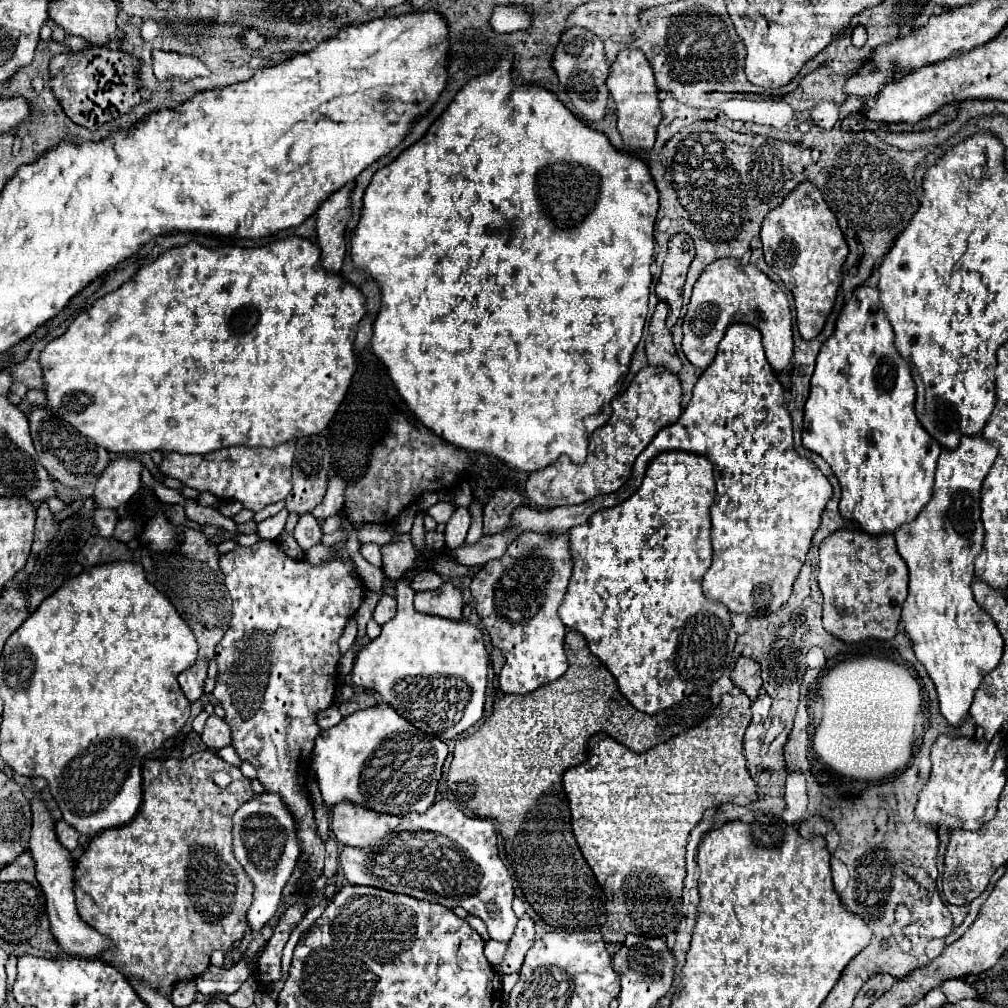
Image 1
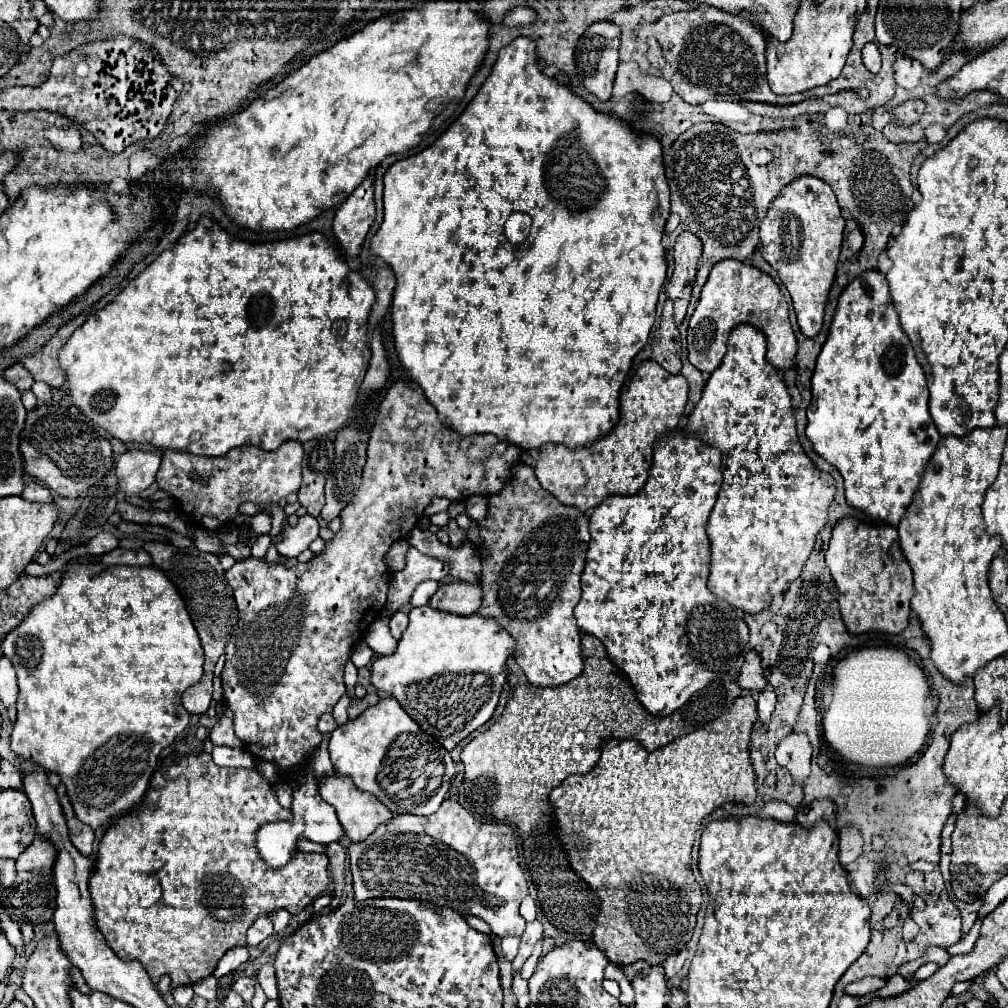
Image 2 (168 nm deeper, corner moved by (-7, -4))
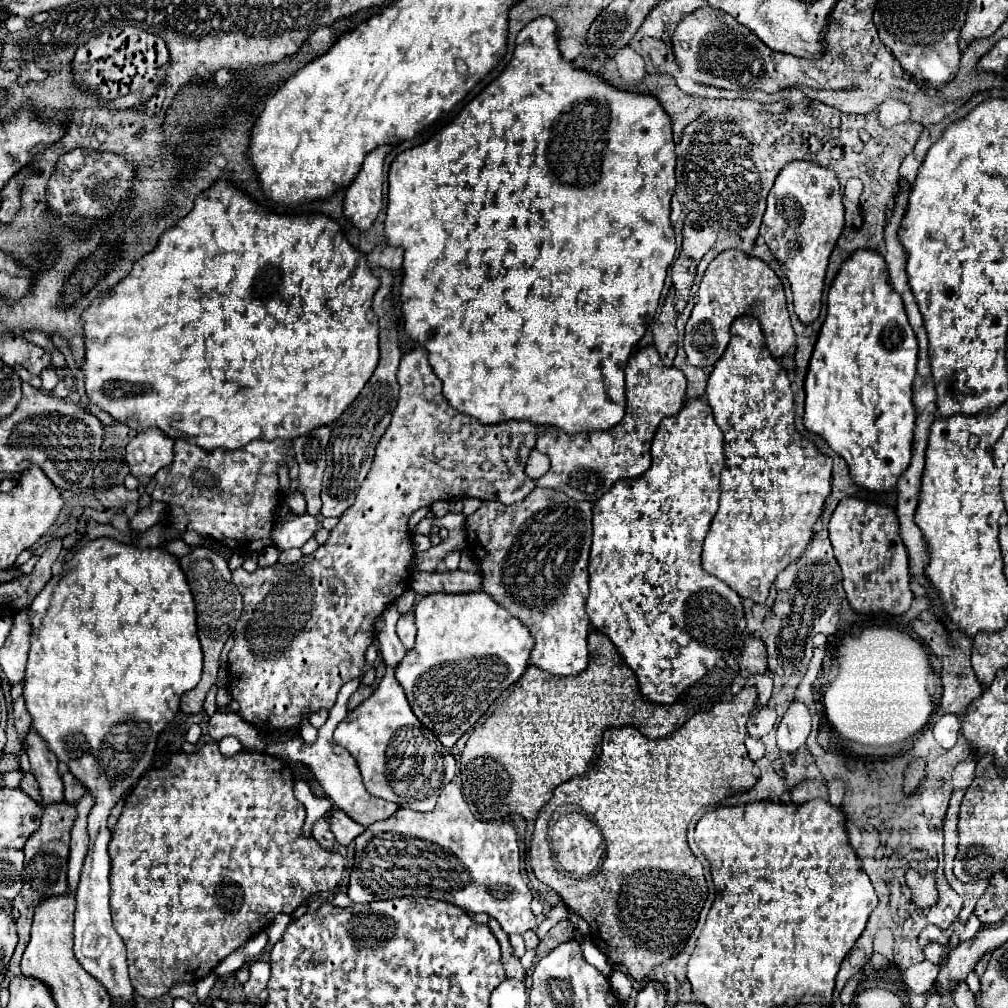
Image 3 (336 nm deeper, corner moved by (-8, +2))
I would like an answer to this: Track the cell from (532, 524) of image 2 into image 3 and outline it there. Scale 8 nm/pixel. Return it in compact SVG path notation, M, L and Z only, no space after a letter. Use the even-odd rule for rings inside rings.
M535 488L525 500L511 506L485 500L481 508L467 518L467 548L471 548L483 572L483 590L531 632L535 646L529 664L553 676L583 672L589 660L589 618L585 614L585 600L589 594L587 560L591 548L591 504L577 502L551 488Z

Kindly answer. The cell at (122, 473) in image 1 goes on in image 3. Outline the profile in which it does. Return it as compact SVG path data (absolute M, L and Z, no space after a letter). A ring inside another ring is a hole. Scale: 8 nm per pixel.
M157 428L141 432L127 446L125 460L131 476L155 476L157 470L173 460L173 440L163 432L157 432Z

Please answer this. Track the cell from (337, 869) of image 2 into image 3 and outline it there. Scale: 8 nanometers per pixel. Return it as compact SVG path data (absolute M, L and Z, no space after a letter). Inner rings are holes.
M325 814L315 826L313 826L313 832L311 832L311 836L319 842L319 846L321 848L325 848L325 850L333 850L333 844L335 844L335 836L333 836L333 832L329 832L329 822L327 822L327 816L329 814Z

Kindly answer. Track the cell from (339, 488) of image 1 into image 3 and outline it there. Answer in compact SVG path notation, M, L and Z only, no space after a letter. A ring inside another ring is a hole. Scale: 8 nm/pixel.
M379 270L379 278L381 278L381 286L375 292L373 312L379 320L379 352L381 352L381 356L379 356L379 364L377 364L373 376L363 386L361 394L339 416L339 420L333 426L329 452L327 452L327 468L323 474L323 492L321 492L321 500L323 500L321 514L323 516L341 516L355 502L355 492L359 490L359 486L363 484L363 480L371 468L375 446L389 426L391 412L393 412L397 396L399 396L399 384L395 378L395 372L397 372L397 366L401 360L399 338L397 338L399 316L391 304L391 290L393 290L395 276L387 270Z

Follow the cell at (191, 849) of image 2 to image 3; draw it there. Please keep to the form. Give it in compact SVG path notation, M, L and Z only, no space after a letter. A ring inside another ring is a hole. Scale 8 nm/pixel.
M215 742L205 744L195 754L173 754L169 764L159 770L149 770L137 786L127 796L121 816L111 830L111 842L109 842L109 856L111 856L111 914L113 914L113 926L115 932L123 938L127 946L127 964L129 964L129 976L131 984L137 994L145 998L159 998L167 994L177 978L183 974L181 982L195 982L199 978L205 978L227 954L231 954L235 948L239 948L243 942L247 942L251 936L255 936L263 926L269 926L273 918L279 912L291 914L305 898L317 894L317 892L331 892L343 876L345 860L341 854L323 850L313 838L301 838L301 826L305 820L305 808L303 804L293 796L293 772L289 764L281 764L281 760L273 760L265 752L249 752L241 750L231 758L221 756Z

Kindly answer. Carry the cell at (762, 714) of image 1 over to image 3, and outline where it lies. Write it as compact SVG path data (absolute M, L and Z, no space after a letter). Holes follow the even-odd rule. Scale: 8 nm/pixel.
M761 674L755 678L755 682L757 682L755 688L759 692L759 702L761 702L761 706L765 706L771 698L771 692L773 692L773 680L769 674Z

